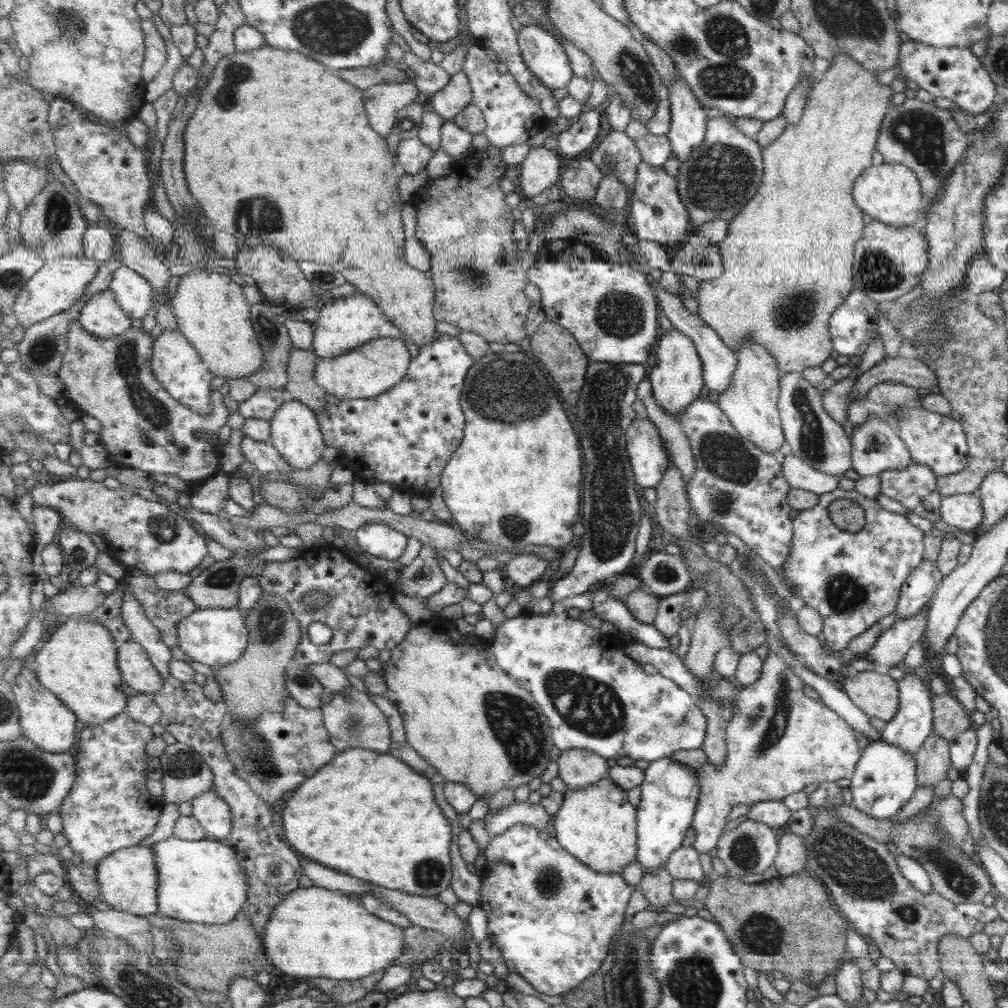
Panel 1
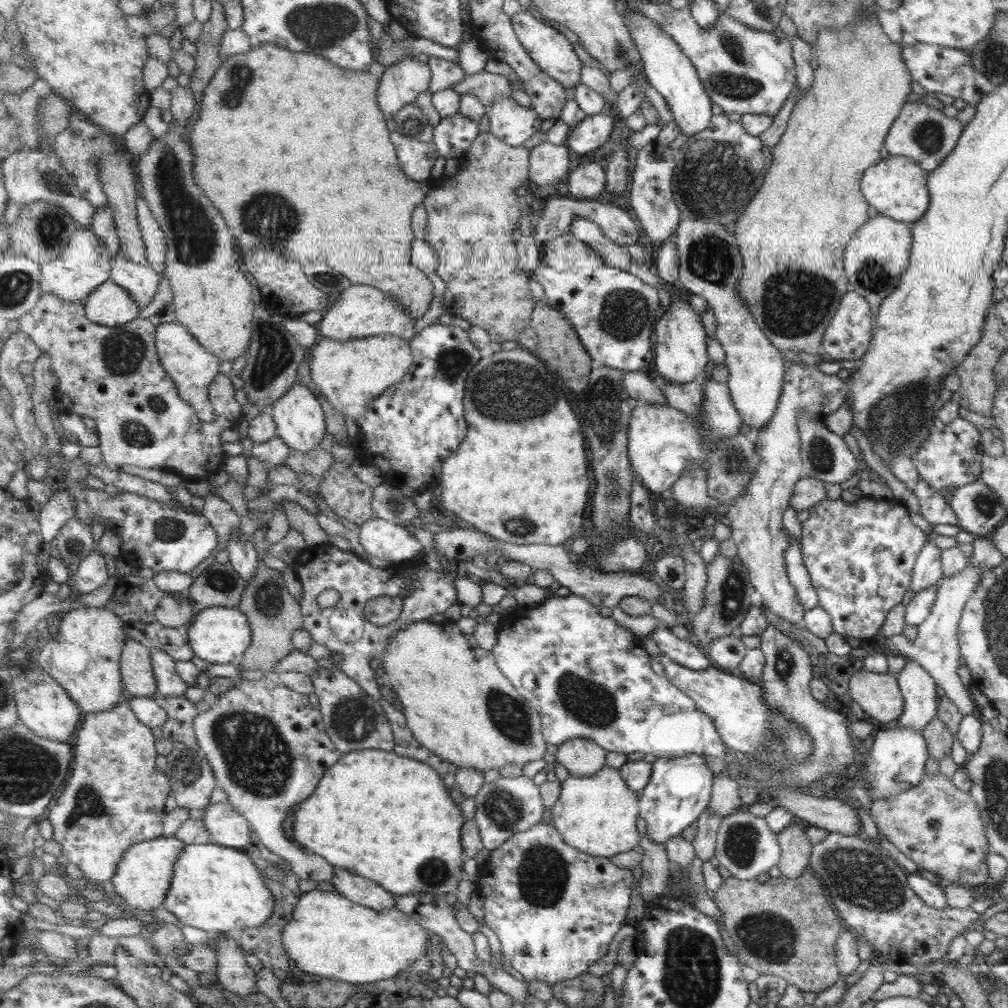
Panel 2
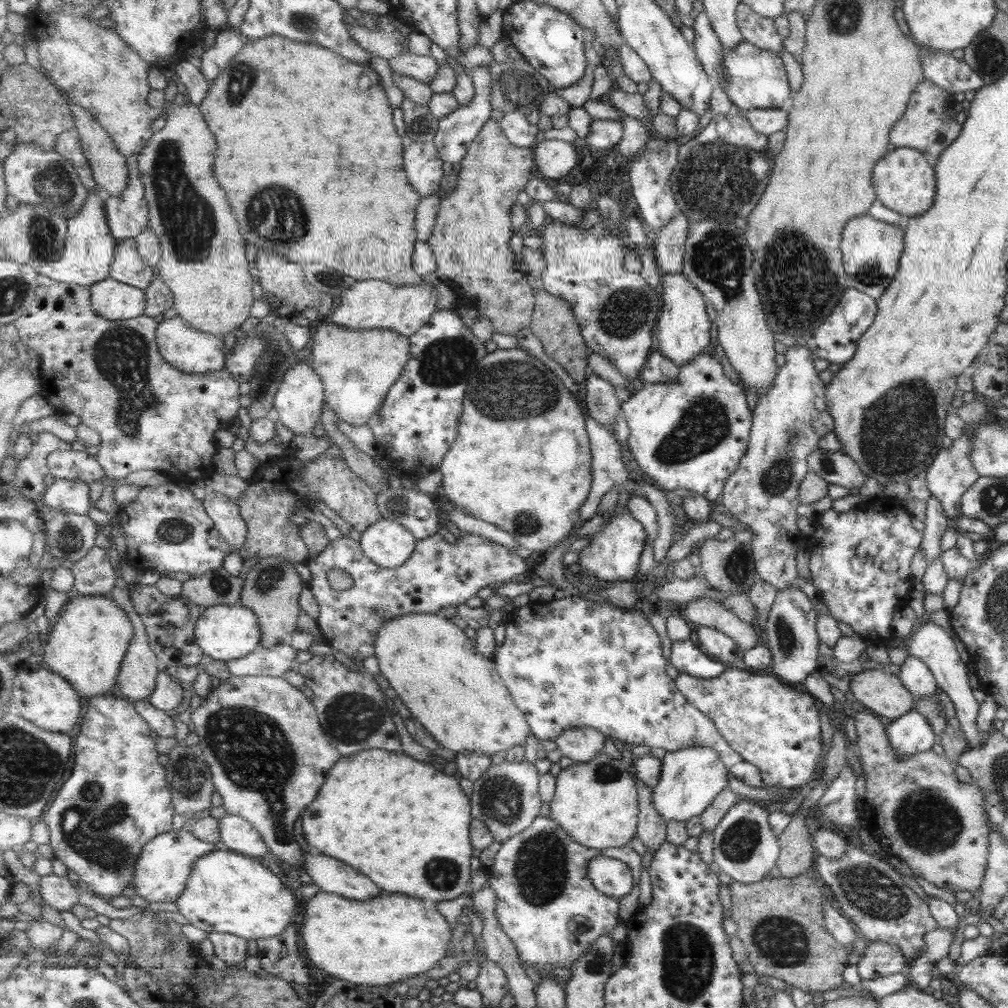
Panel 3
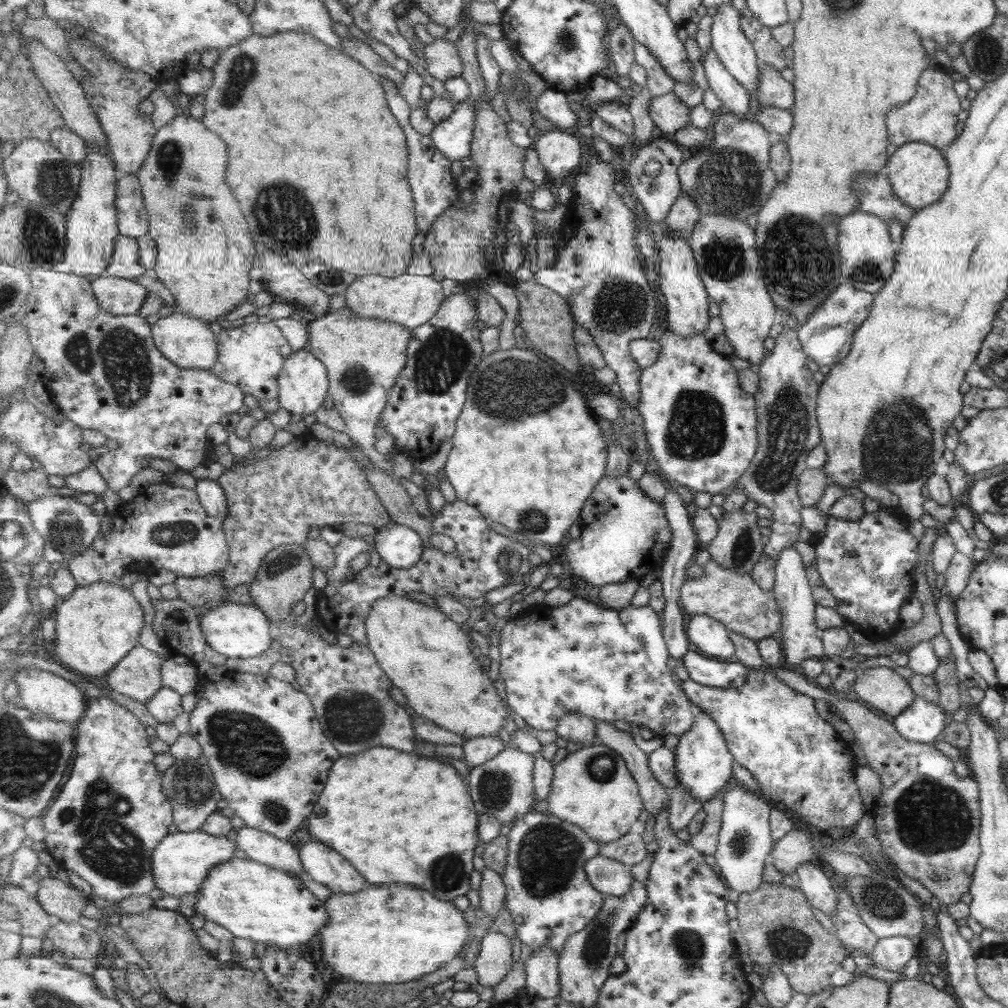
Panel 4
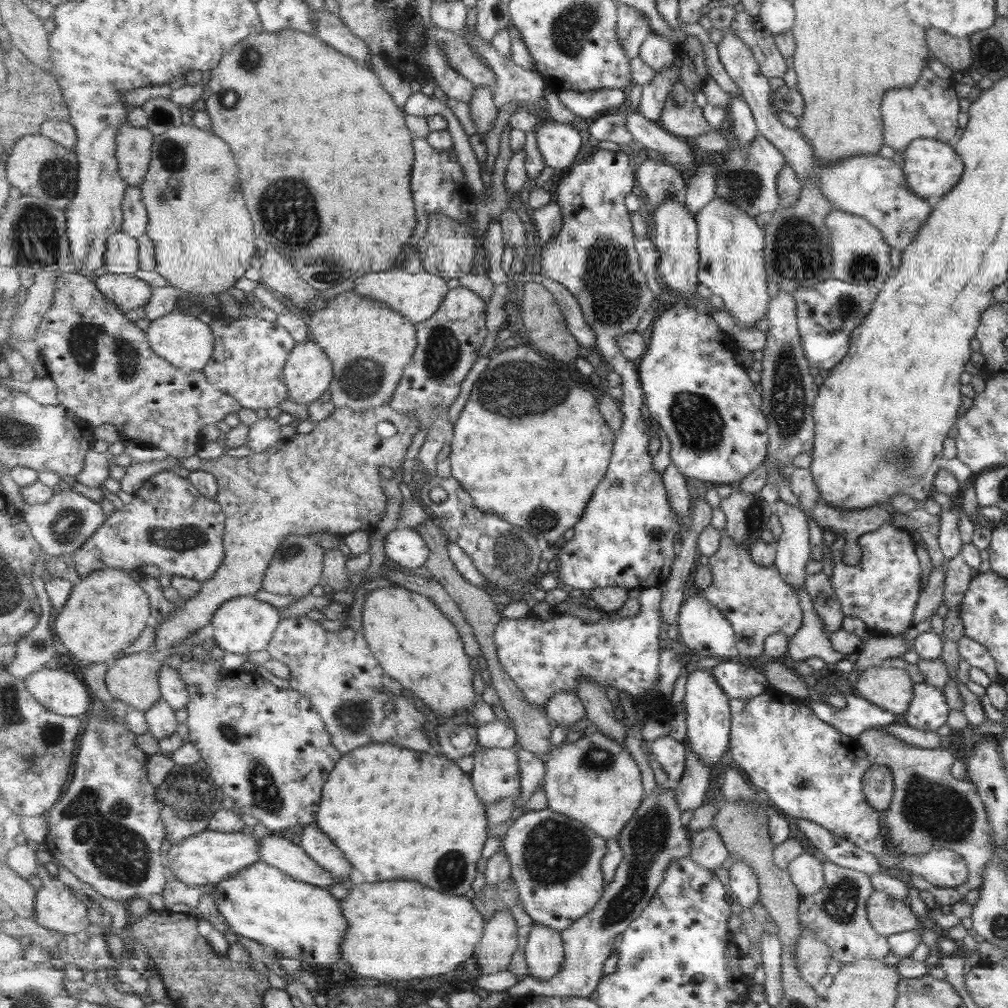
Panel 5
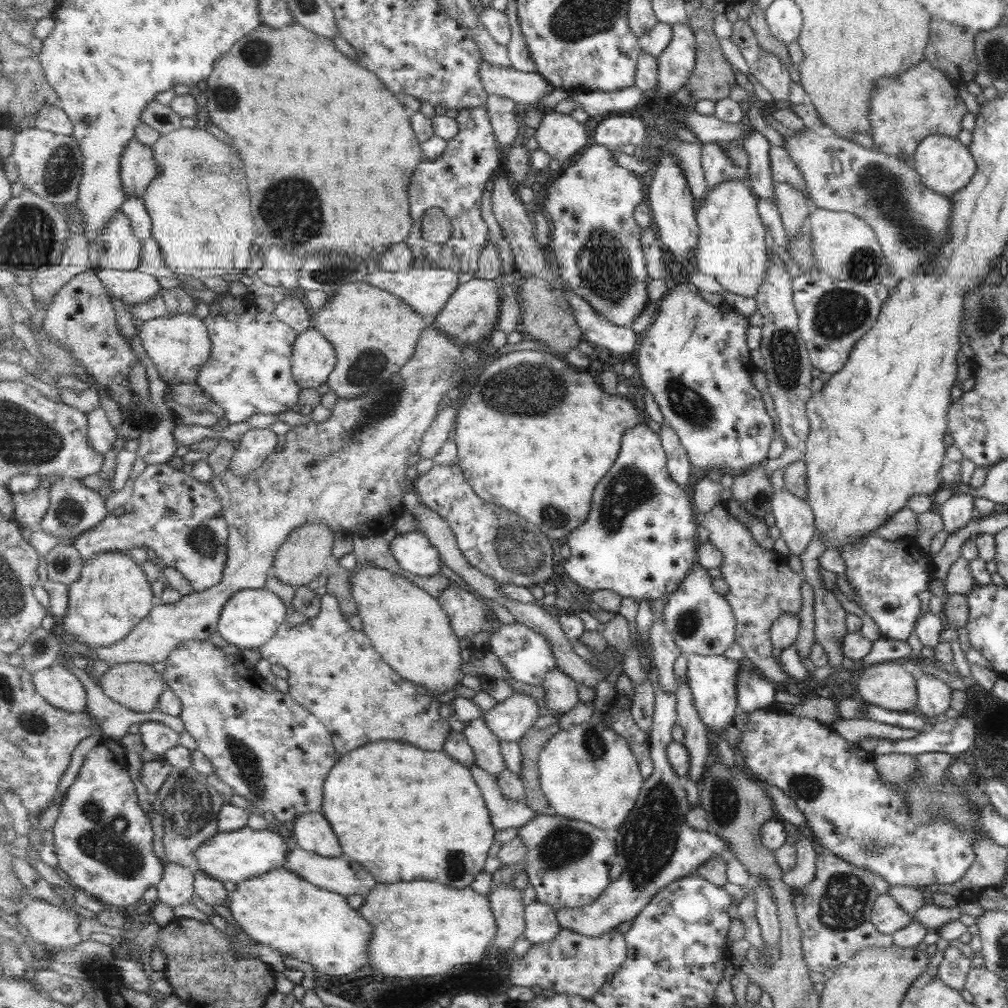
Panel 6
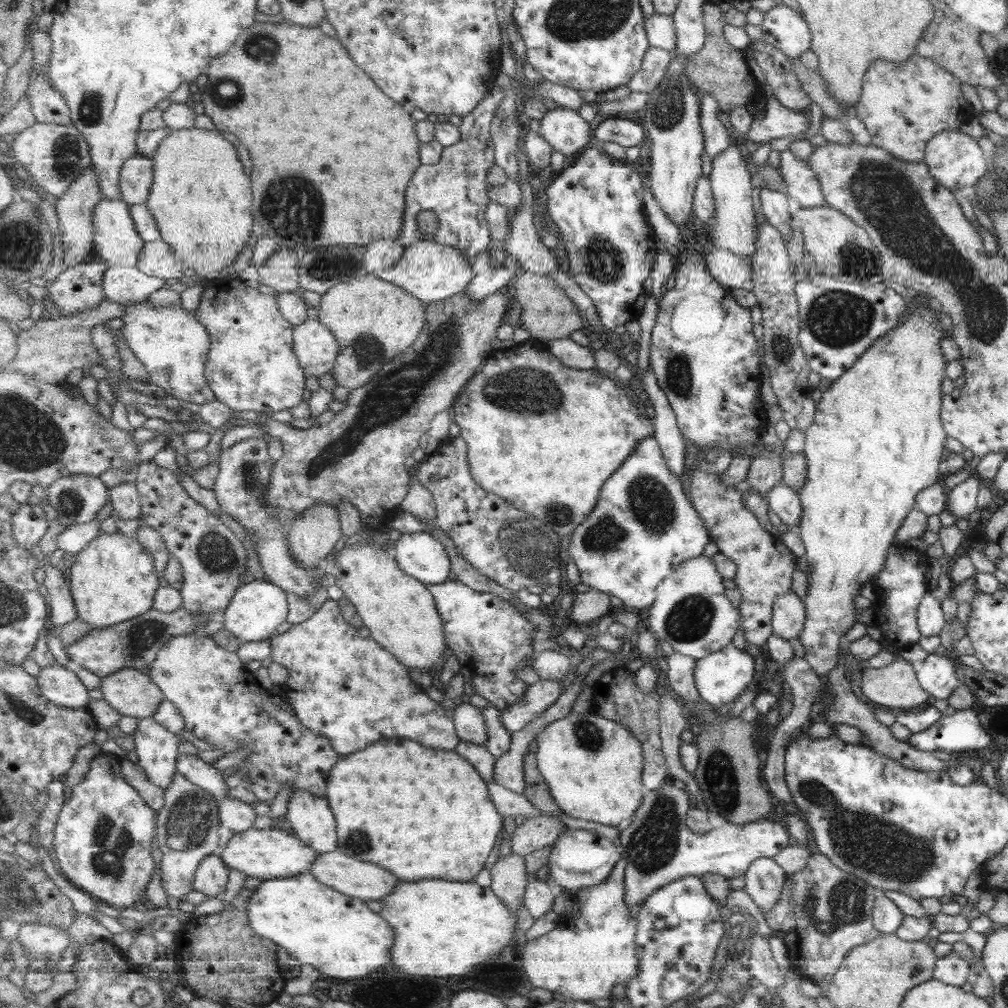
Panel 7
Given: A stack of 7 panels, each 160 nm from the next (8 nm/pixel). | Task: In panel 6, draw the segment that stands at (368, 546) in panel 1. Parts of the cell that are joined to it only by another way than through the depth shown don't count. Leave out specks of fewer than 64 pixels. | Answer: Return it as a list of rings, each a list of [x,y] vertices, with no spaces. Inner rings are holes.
[[[423,532],[398,533],[390,542],[393,557],[403,570],[417,576],[437,576],[442,557]]]

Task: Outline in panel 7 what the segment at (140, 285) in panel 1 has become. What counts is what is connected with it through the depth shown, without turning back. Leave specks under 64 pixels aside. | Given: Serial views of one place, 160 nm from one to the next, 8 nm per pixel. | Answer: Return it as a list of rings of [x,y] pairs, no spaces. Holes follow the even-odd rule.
[[[100,200],[93,210],[93,230],[94,254],[104,258],[109,267],[117,264],[136,266],[146,242],[140,237],[129,204],[125,200]]]

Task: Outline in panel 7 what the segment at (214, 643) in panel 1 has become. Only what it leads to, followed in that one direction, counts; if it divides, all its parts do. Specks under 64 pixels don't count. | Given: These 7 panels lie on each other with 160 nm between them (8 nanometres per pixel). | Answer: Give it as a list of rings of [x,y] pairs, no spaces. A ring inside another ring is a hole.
[[[252,580],[241,586],[229,603],[228,610],[222,616],[225,629],[246,642],[269,641],[276,634],[275,630],[283,622],[288,622],[290,612],[288,599],[289,596],[283,588],[271,582]]]

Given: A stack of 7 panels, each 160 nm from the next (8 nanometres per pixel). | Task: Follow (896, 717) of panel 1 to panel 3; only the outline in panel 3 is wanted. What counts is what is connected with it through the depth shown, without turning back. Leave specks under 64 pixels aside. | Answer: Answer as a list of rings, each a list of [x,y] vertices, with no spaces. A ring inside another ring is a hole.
[[[908,656],[901,665],[896,677],[907,688],[914,701],[919,697],[931,697],[935,694],[935,681],[924,662],[914,656]]]

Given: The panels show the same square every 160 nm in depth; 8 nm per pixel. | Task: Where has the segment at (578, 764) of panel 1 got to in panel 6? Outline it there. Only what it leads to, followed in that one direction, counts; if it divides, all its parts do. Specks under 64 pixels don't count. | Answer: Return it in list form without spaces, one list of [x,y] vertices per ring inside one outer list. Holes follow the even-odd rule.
[[[555,667],[542,682],[545,691],[544,707],[558,713],[571,712],[579,704],[577,682],[559,667]]]

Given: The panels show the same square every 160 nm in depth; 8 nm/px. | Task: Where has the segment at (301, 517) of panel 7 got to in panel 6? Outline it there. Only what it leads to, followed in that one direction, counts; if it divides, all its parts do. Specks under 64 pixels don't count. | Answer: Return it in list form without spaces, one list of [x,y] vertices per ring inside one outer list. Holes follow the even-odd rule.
[[[304,524],[296,528],[281,545],[280,552],[276,554],[271,574],[295,589],[313,585],[319,576],[325,575],[327,558],[331,558],[333,542],[338,536],[337,532],[325,524]]]

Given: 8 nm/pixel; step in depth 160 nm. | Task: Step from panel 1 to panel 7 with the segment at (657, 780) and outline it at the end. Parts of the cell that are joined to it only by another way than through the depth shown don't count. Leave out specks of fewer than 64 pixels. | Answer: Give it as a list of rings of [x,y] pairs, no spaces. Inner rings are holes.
[[[732,643],[719,652],[698,659],[695,672],[696,684],[702,699],[716,708],[730,707],[755,680],[755,659],[756,657],[751,656],[744,649],[737,648]]]

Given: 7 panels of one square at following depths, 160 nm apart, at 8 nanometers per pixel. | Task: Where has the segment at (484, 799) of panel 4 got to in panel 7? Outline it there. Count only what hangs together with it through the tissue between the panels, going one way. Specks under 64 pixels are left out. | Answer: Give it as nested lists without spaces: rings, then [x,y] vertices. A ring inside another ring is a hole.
[[[462,703],[455,708],[454,723],[462,741],[486,746],[488,728],[483,709],[470,703]]]

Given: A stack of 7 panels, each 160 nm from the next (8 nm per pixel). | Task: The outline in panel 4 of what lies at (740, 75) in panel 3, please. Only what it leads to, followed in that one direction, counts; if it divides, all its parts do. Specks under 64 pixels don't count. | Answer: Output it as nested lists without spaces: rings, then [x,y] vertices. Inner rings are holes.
[[[760,63],[759,90],[755,99],[766,110],[781,108],[790,111],[795,104],[795,87],[781,78],[771,65]]]

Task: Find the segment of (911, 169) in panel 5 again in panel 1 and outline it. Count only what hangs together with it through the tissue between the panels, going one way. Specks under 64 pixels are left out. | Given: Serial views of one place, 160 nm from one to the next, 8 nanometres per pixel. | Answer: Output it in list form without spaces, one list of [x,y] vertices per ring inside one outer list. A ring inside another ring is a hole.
[[[881,163],[864,168],[853,183],[851,196],[861,213],[893,228],[911,225],[926,216],[918,180],[913,171],[902,164]]]

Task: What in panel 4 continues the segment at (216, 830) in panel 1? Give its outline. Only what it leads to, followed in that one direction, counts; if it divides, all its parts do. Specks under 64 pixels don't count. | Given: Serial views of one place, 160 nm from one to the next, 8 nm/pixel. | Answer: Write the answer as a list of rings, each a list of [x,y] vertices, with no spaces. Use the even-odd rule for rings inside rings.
[[[247,824],[236,831],[236,844],[249,859],[281,869],[289,874],[295,872],[305,876],[307,873],[299,848],[293,841],[281,840],[267,832],[250,828]]]

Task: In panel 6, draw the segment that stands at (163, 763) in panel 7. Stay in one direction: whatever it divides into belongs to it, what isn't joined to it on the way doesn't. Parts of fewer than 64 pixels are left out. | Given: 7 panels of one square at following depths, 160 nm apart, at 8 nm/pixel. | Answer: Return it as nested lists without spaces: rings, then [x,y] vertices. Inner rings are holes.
[[[148,720],[139,724],[140,735],[147,750],[153,754],[164,754],[179,745],[179,733],[169,725]]]

